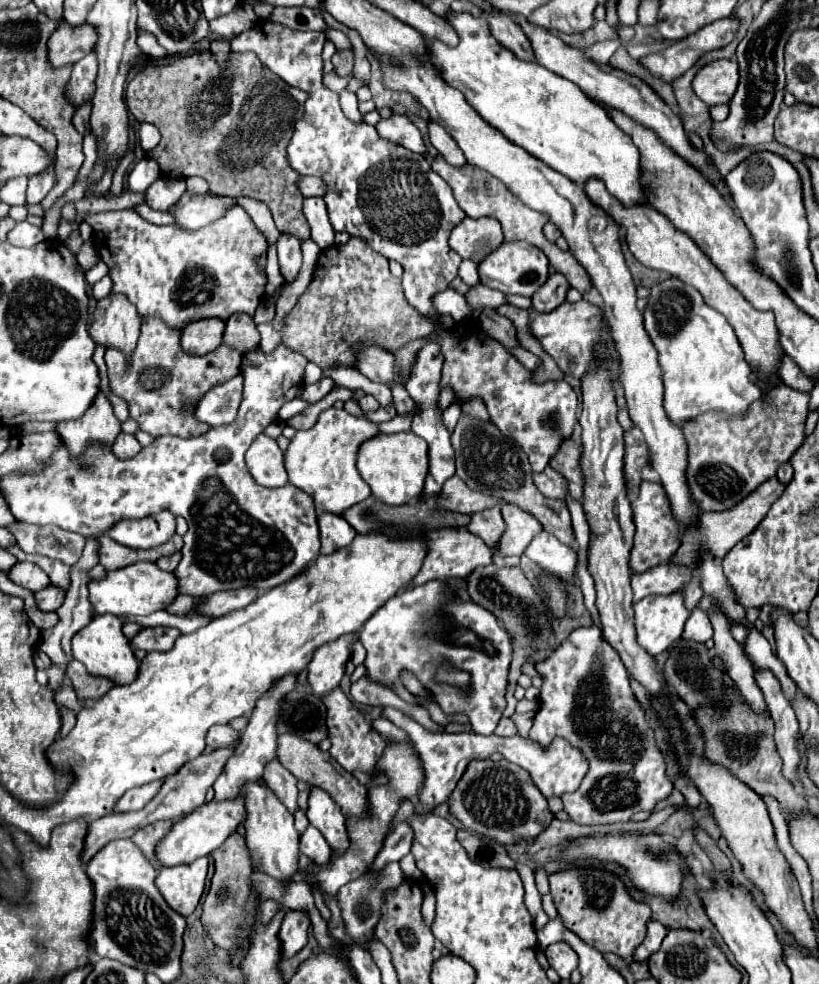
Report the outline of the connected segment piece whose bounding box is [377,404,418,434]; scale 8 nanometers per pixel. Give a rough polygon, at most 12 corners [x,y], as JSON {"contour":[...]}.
{"contour":[[417,404],[406,415],[378,424],[380,433],[407,432],[411,429]]}

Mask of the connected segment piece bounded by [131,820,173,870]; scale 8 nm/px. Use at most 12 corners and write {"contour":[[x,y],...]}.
{"contour":[[171,820],[155,822],[131,836],[143,856],[161,870],[157,844],[169,832]]}

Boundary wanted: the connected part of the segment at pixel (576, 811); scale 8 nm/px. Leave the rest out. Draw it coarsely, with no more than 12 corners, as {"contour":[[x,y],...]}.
{"contour":[[597,626],[541,662],[529,738],[579,746],[563,794],[587,826],[671,794],[665,762]]}

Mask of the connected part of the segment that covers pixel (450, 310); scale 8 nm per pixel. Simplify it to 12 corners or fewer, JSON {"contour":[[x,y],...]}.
{"contour":[[441,290],[433,298],[439,314],[455,322],[471,316],[465,296],[455,290]]}

